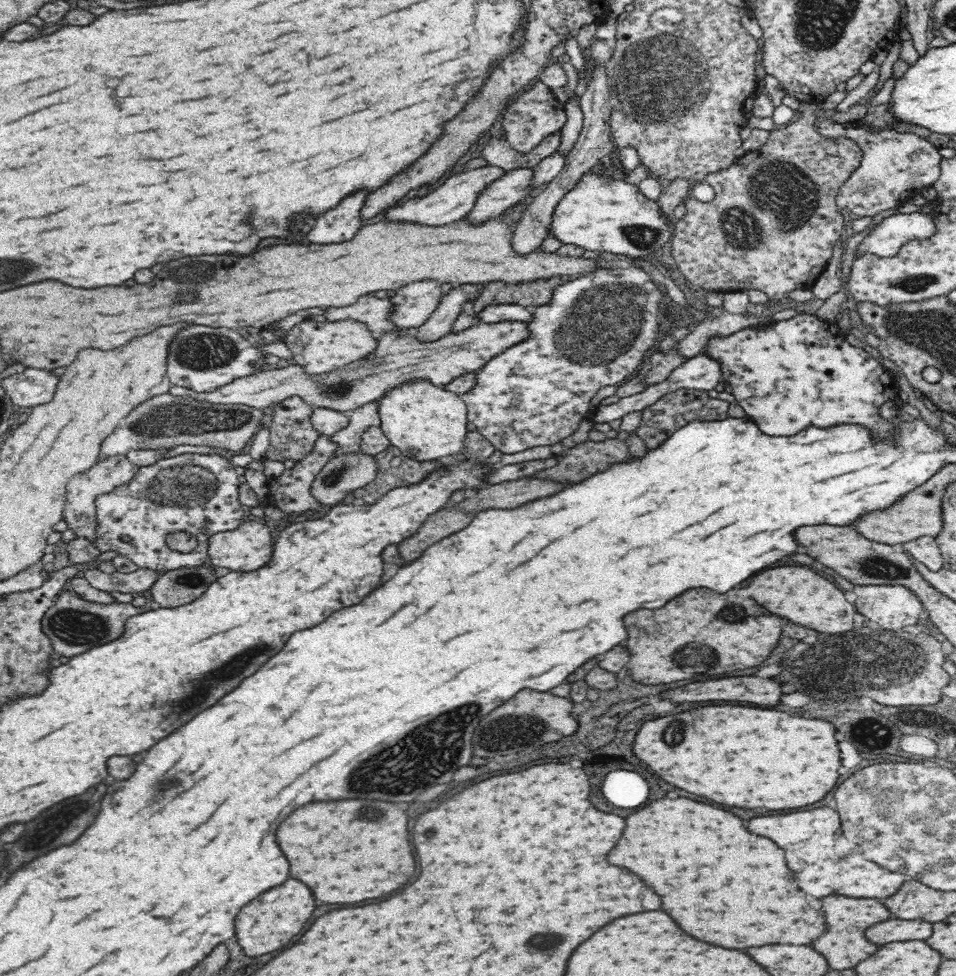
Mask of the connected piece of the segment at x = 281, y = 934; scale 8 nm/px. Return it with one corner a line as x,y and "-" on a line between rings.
290,878
278,888
264,892
262,896
246,904
246,908
242,908
242,912
236,916
238,942
248,956
262,956
274,952
286,946
290,940
294,940
294,936
298,936
304,930
304,924
312,918
314,908
316,908
316,900
310,888
300,880

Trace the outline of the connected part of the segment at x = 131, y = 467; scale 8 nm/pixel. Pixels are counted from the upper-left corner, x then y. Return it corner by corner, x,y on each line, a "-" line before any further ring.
127,455
106,457
97,462
86,472
74,475
67,484
65,507
62,519
66,521
67,528
72,529
76,536
83,536
93,544
96,532
95,500
98,495
109,493
117,486
126,484
132,480
138,468
128,459

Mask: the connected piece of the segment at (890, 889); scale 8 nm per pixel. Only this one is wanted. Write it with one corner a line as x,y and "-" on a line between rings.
816,808
816,810
806,810
806,812
792,812
792,814
780,814
780,816
758,816
748,820
750,832
766,836
774,840
784,852
788,860
788,868
792,870
794,878
798,880
800,890
814,898
824,898
830,894
840,894
840,896
852,896
852,898
888,898
898,888
904,884
904,876
898,872
890,872
886,868
880,868
869,860
864,860
862,854
856,850
858,846
848,842
846,836
840,830
840,818
838,812
832,808

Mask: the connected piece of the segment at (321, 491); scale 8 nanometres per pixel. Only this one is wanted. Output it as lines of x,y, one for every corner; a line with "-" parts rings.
352,452
332,457
312,481
311,495
324,505
338,505
350,492
373,482
378,474
373,455

